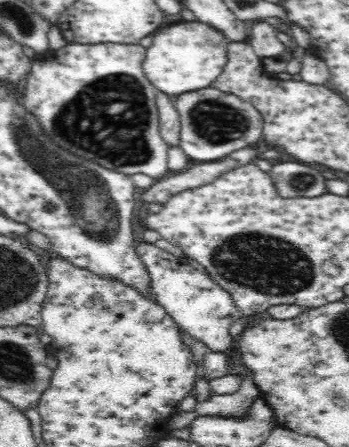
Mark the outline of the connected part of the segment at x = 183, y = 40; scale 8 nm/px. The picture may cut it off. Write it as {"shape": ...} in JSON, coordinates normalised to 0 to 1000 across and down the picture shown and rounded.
{"shape":[[[570,47],[501,49],[436,83],[438,101],[413,119],[401,150],[421,163],[427,181],[493,217],[607,195],[610,181],[630,168],[648,143],[650,110],[668,92],[645,72],[616,58]]]}

